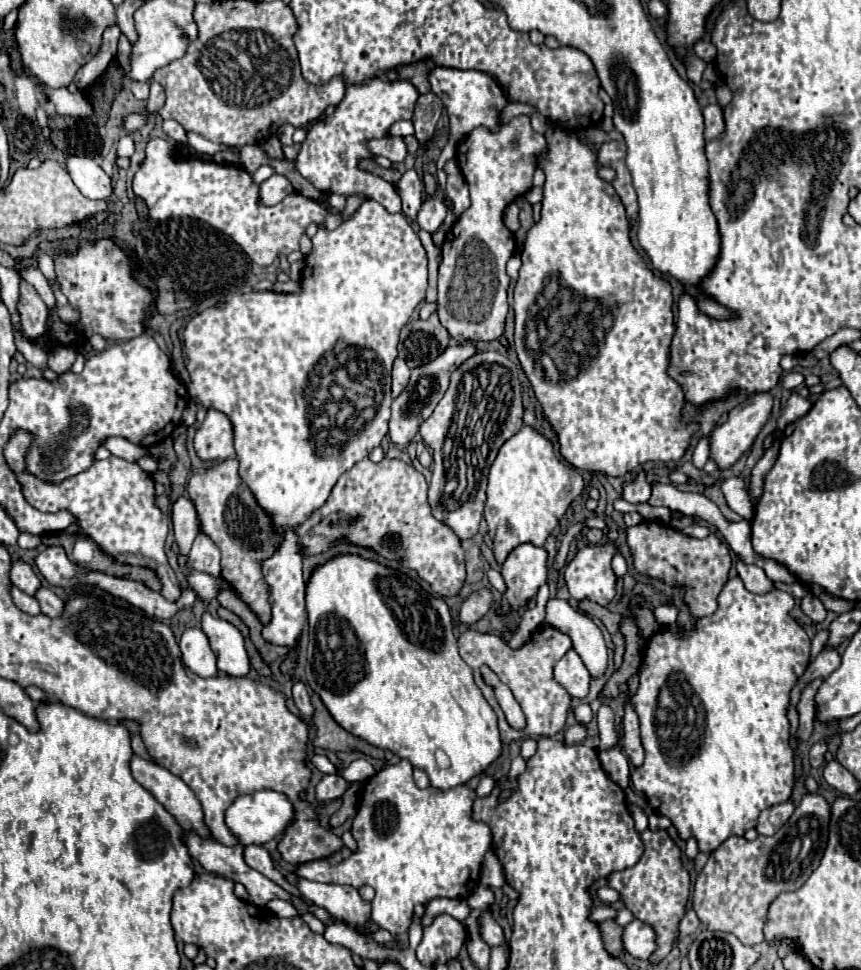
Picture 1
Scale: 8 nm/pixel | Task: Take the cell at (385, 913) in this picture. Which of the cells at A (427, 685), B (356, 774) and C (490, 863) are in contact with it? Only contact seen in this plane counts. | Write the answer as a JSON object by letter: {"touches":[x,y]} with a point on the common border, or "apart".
{"A":{"touches":[448,788]},"B":{"touches":[370,778]},"C":{"touches":[481,865]}}

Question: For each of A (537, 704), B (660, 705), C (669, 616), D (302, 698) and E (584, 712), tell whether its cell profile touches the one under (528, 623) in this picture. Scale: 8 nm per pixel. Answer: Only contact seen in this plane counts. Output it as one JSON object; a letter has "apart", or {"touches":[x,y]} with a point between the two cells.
{"A":{"touches":[526,640]},"B":"apart","C":"apart","D":"apart","E":"apart"}

